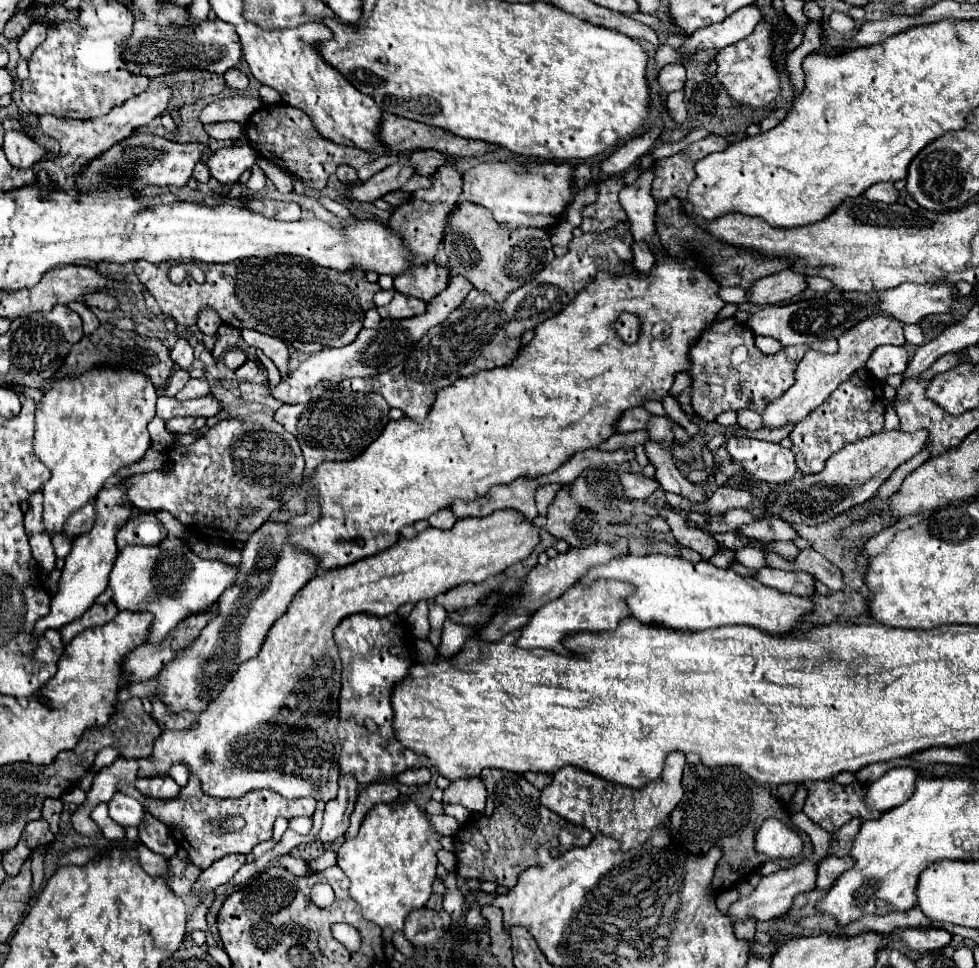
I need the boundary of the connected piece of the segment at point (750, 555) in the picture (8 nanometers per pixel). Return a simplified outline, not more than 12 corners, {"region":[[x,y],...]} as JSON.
{"region":[[746,547],[736,561],[759,570],[767,566],[765,552]]}

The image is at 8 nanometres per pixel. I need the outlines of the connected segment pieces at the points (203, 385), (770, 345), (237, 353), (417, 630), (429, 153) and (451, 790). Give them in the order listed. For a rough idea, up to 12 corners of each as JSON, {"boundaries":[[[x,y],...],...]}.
{"boundaries":[[[207,378],[189,380],[179,392],[179,400],[209,394]],[[757,336],[757,348],[763,354],[781,350],[779,340]],[[239,348],[227,350],[223,362],[229,370],[239,368],[247,356]],[[425,600],[417,602],[409,624],[415,638],[429,634]],[[419,150],[411,162],[421,176],[433,176],[447,154],[437,150]],[[459,778],[443,790],[443,804],[485,810],[487,790],[479,778]]]}

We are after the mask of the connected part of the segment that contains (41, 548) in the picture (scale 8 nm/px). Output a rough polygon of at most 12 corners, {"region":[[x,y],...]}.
{"region":[[43,532],[29,538],[35,560],[43,570],[55,568],[51,538]]}

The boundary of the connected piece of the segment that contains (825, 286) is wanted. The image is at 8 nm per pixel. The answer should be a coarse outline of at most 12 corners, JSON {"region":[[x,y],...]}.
{"region":[[818,276],[807,277],[810,289],[829,292],[830,280]]}

